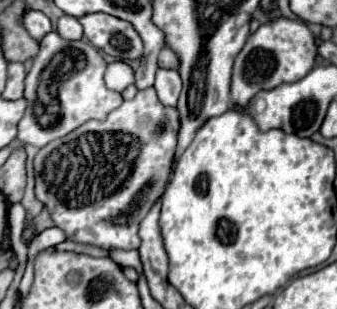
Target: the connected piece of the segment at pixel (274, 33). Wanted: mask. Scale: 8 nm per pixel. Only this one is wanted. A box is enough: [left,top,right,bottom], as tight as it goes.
[231,17,317,109]

